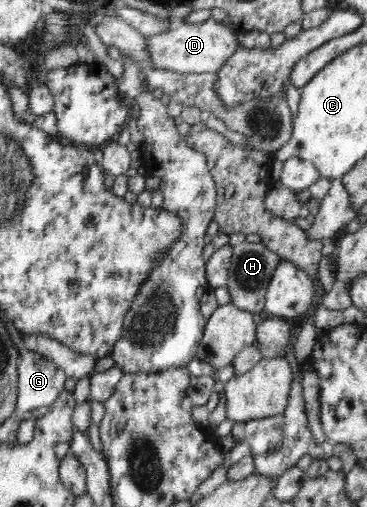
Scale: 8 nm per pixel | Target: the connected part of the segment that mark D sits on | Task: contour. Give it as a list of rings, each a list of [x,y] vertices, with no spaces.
[[[214,17],[200,24],[179,22],[170,26],[170,30],[166,32],[161,31],[160,34],[146,36],[146,49],[156,69],[171,70],[180,74],[216,73],[241,47],[237,32],[235,28],[224,25]]]

